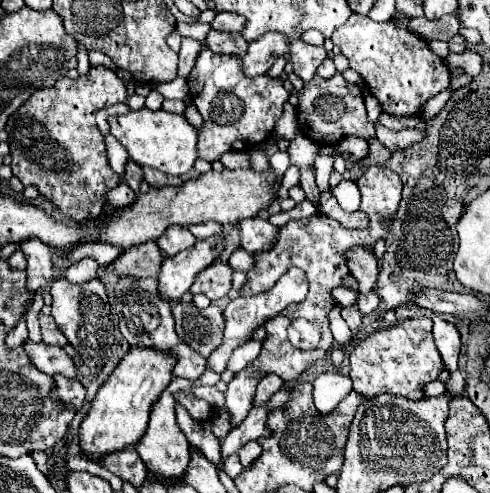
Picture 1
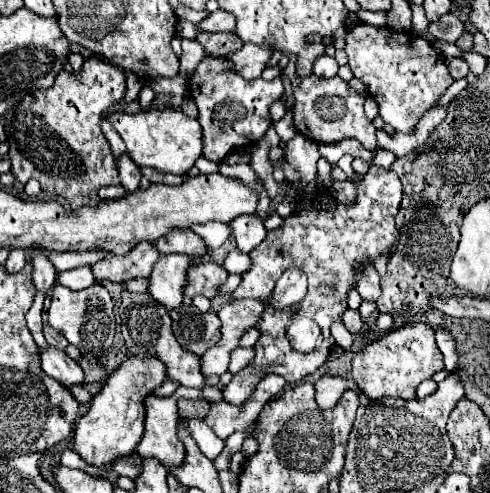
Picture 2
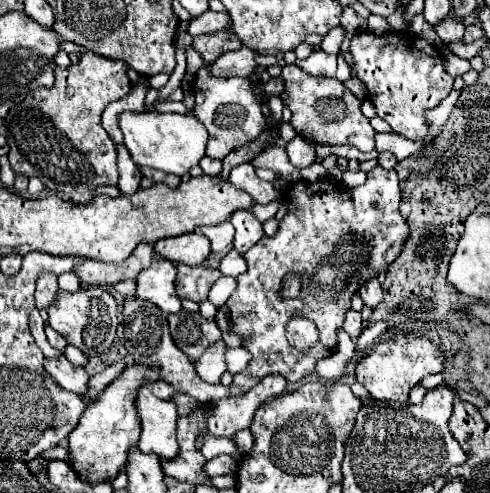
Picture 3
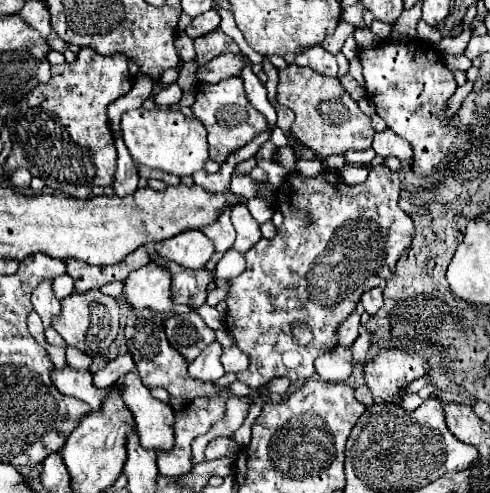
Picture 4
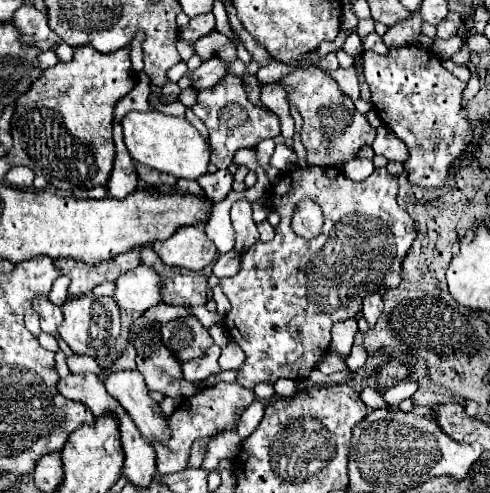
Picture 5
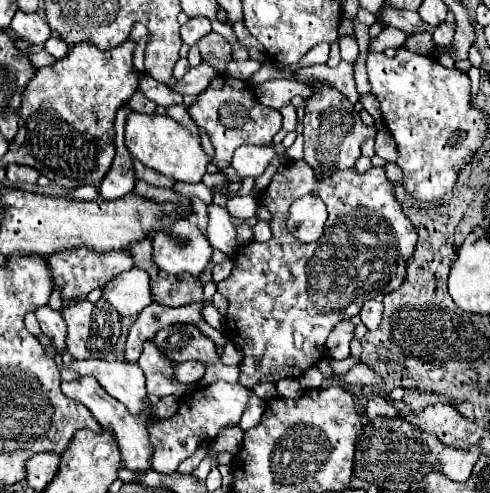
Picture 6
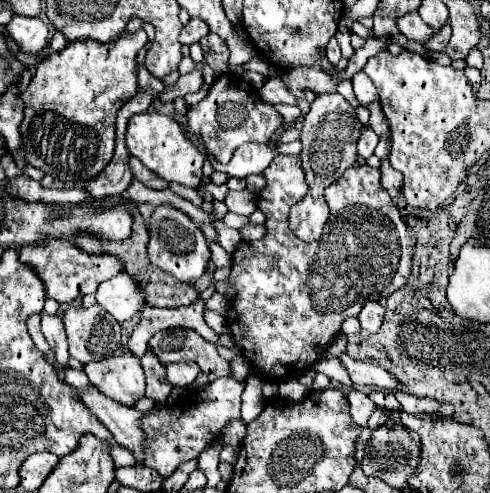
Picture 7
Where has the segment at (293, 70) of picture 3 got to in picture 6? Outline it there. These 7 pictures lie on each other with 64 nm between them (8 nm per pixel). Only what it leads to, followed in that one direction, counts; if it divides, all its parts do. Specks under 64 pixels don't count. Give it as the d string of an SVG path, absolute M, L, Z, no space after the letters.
M322 86L320 90L314 90L314 96L306 100L306 116L302 120L304 124L304 162L314 170L314 176L320 180L324 176L330 176L338 170L348 170L354 166L354 162L360 158L360 144L368 136L376 136L374 126L366 126L350 100L330 88Z

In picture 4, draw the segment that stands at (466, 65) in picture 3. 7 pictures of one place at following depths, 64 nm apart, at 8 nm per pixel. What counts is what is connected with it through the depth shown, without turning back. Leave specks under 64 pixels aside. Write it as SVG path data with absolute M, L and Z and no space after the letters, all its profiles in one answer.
M460 54L460 56L452 56L452 58L446 58L446 66L448 66L450 70L468 70L468 68L472 66L472 60L470 60L468 56Z

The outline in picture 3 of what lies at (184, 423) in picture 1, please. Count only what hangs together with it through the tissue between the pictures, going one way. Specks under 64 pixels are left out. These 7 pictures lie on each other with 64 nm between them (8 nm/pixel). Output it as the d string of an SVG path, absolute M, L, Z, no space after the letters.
M204 430L200 434L204 438L204 446L202 446L202 454L206 460L210 458L216 458L220 454L230 454L234 456L238 450L236 450L236 444L232 444L230 438L216 438L216 436L208 436L208 432Z

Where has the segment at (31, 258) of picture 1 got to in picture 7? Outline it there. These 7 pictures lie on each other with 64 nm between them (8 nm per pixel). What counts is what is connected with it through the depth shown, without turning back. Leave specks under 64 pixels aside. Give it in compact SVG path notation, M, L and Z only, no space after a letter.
M42 312L42 334L48 342L48 346L54 352L54 360L56 364L60 364L62 368L68 368L68 360L70 360L70 352L68 352L68 344L66 344L66 332L64 332L64 324L58 316L48 316Z

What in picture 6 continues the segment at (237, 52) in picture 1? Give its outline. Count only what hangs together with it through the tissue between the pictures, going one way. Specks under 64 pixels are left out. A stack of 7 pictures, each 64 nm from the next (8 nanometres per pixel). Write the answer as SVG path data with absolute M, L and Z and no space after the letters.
M210 32L208 36L204 36L198 42L198 48L200 48L202 60L208 62L212 68L216 68L214 72L218 72L218 74L226 72L226 64L230 60L232 48L222 36L216 36L216 32Z

